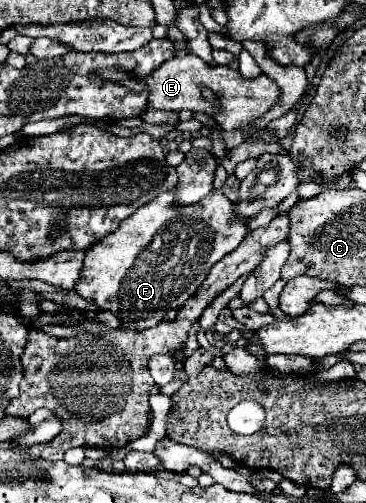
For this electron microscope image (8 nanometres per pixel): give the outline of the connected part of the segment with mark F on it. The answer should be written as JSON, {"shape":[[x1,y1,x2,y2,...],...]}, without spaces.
{"shape":[[173,191,161,193,149,205,137,209,129,219,125,219,119,229,105,239,97,241,85,257,83,277,75,291,85,299,95,299,103,309,113,311,129,329,149,329,161,323,167,309,177,309,183,305,205,281,209,269,227,253,237,249,245,239,247,227,233,221,233,203,227,197,207,195,199,203,189,207,173,207]]}

